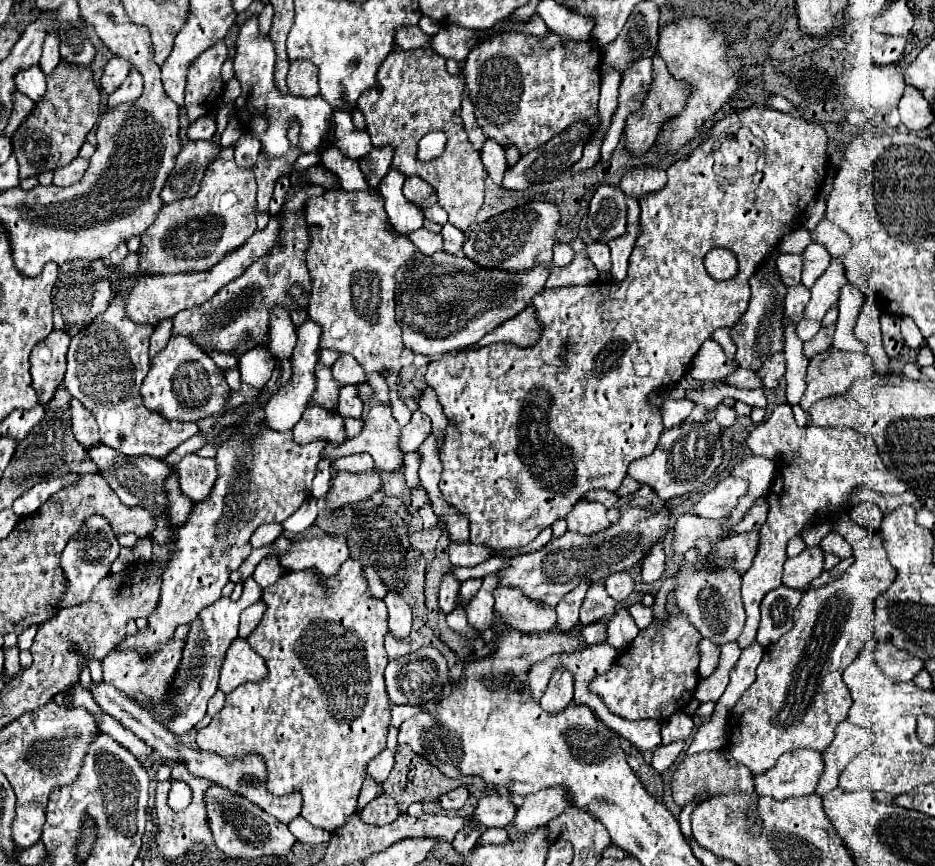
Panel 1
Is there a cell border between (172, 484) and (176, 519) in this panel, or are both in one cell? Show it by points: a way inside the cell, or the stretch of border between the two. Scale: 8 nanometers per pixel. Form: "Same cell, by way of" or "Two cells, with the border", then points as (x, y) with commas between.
Same cell, by way of (179, 502)

